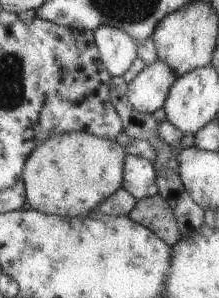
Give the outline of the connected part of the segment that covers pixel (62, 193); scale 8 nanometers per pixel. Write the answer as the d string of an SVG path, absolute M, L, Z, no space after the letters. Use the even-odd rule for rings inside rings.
M87 132L50 137L27 158L22 180L26 202L31 209L59 217L86 217L99 204L120 190L124 180L127 152L116 141Z

